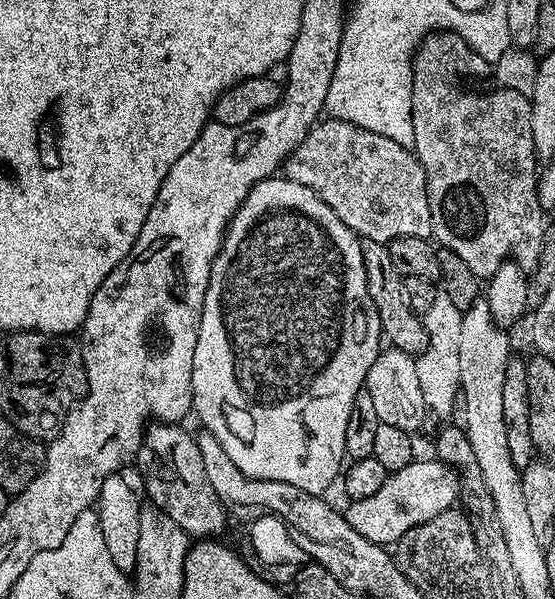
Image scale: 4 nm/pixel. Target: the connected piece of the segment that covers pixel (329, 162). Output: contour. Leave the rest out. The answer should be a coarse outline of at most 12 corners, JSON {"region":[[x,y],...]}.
{"region":[[328,116],[282,170],[361,239],[432,238],[409,147]]}

